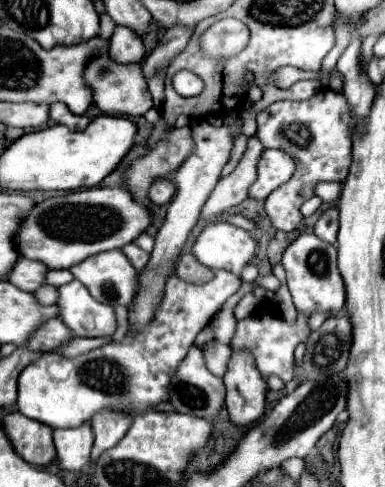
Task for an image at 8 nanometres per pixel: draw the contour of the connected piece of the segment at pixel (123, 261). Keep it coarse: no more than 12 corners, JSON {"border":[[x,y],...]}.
{"border":[[122,251],[70,269],[106,305],[130,305],[138,271]]}

